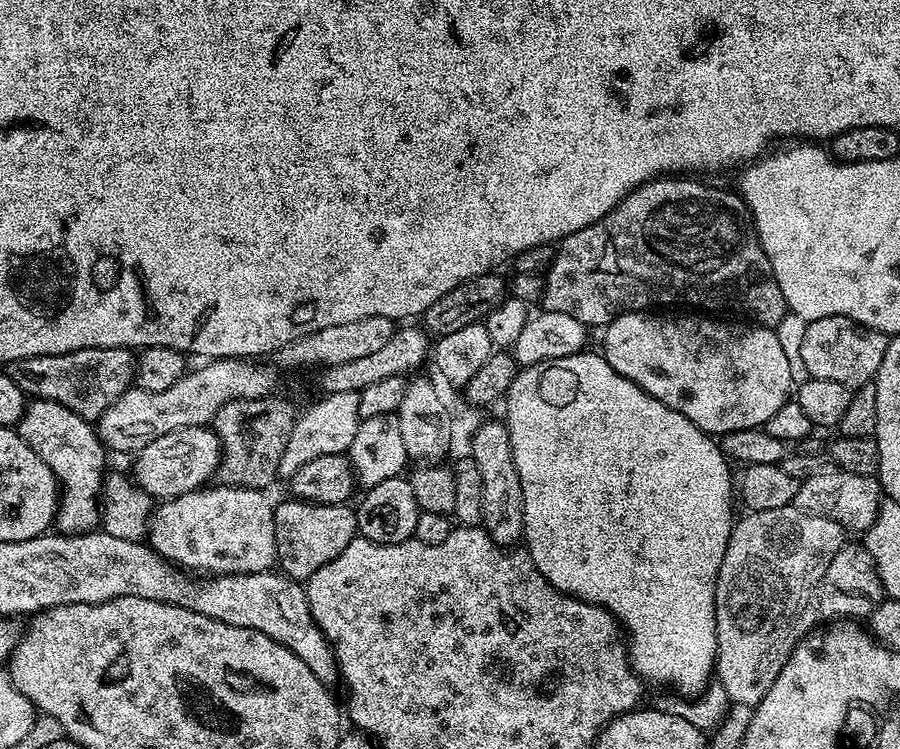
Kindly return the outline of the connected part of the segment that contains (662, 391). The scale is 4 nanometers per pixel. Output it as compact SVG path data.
M651 311L642 312L623 312L620 316L615 316L610 323L603 329L604 332L604 349L602 355L606 363L614 370L618 370L618 374L622 374L622 378L630 378L630 382L634 382L642 390L646 390L646 394L650 394L654 398L658 398L658 402L662 402L666 406L670 406L670 410L678 410L678 414L682 414L686 418L690 418L690 422L694 422L694 426L701 428L703 432L709 434L727 434L737 432L746 426L764 426L767 425L770 418L774 418L774 413L779 408L789 403L790 397L794 392L794 381L792 371L790 370L790 362L786 362L786 354L782 351L782 342L778 342L775 331L768 326L749 326L744 322L732 322L736 324L727 324L727 319L713 318L708 314L692 314L696 316L652 316Z

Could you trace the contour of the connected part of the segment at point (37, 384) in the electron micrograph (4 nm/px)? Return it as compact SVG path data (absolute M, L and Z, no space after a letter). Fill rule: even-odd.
M83 348L66 354L46 354L19 361L18 383L25 397L49 400L74 410L89 422L96 422L116 399L133 387L136 362L126 348Z

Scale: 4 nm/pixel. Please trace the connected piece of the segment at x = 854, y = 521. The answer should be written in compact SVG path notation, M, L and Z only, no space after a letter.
M835 466L825 467L823 472L799 481L794 501L795 507L804 512L812 516L830 518L849 533L857 534L863 534L870 526L874 526L874 518L878 518L881 503L882 489L876 476L850 474Z

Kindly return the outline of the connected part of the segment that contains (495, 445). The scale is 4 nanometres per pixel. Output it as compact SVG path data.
M488 420L472 436L470 459L482 474L482 527L506 550L519 545L524 539L524 503L522 486L518 478L518 466L514 466L514 454L510 446L507 423Z

